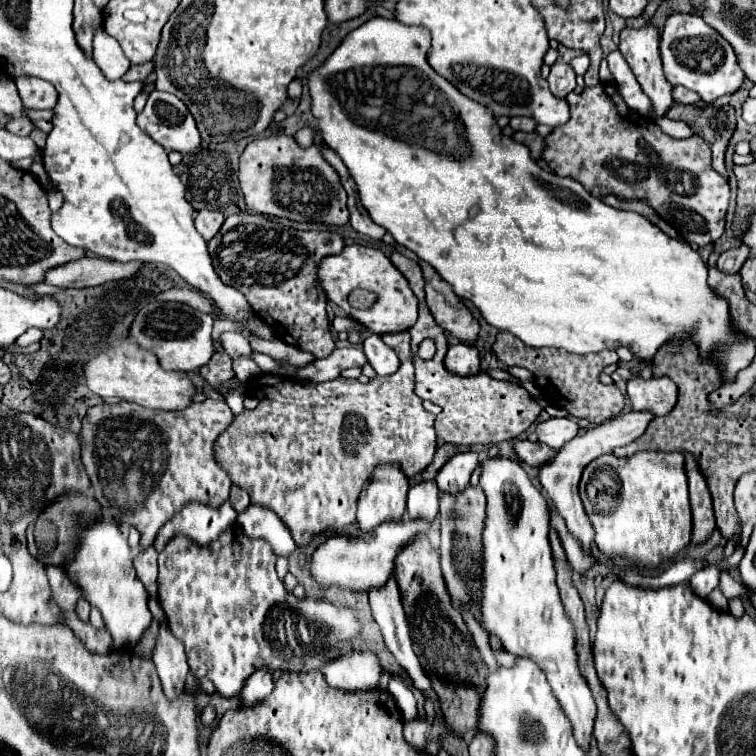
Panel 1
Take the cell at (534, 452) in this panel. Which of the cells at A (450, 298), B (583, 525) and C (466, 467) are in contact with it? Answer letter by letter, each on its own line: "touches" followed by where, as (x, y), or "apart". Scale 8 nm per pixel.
A: apart
B: touches (548, 459)
C: apart

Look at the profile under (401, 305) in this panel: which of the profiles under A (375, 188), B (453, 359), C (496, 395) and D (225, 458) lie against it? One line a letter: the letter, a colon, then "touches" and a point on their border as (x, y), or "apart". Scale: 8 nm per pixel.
A: apart
B: apart
C: touches (410, 290)
D: touches (395, 332)

